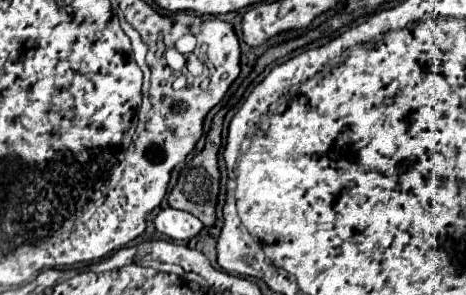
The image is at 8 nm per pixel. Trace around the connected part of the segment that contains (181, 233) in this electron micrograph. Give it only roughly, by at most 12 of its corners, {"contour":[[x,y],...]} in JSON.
{"contour":[[160,210],[154,226],[172,240],[188,240],[202,230],[196,216]]}

